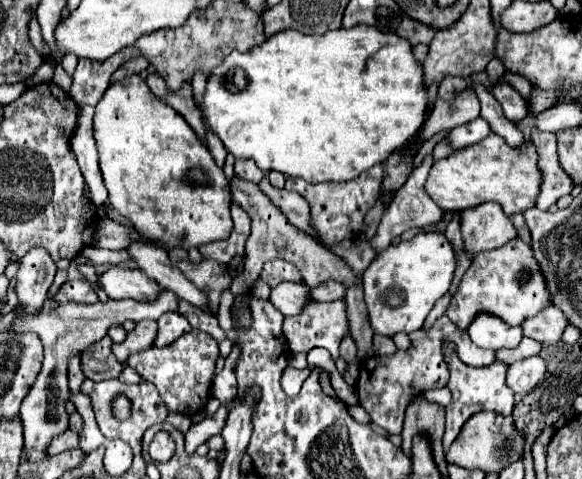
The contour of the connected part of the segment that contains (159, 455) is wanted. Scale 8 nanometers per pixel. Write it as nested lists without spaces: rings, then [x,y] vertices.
[[[167,432],[156,433],[149,445],[149,454],[153,461],[167,462],[175,452],[175,443]]]

